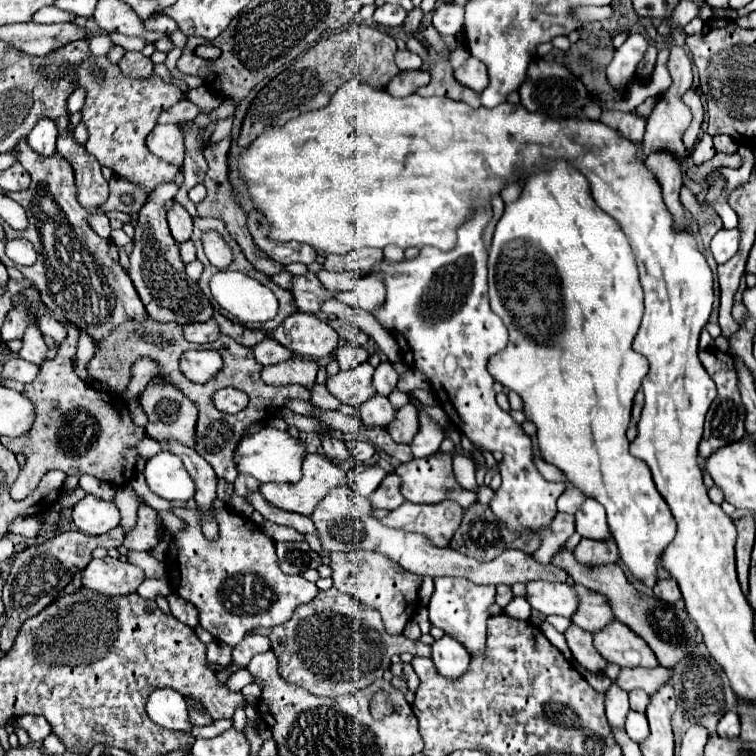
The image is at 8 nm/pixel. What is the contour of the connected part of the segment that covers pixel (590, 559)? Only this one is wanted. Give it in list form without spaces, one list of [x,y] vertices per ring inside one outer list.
[[[581,539],[581,543],[575,547],[575,557],[583,565],[603,565],[603,563],[615,563],[619,559],[617,543],[613,539],[607,541],[593,541],[593,539]]]

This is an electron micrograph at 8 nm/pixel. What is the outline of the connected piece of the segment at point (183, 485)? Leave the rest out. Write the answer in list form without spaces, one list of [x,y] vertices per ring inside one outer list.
[[[161,451],[151,457],[143,475],[147,479],[147,487],[167,501],[189,501],[195,493],[195,485],[181,459],[169,451]]]

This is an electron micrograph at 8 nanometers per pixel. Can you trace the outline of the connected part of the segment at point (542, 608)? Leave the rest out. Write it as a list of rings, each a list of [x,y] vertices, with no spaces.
[[[529,581],[525,583],[525,599],[541,615],[563,615],[571,617],[577,609],[575,589],[567,583],[551,581]]]

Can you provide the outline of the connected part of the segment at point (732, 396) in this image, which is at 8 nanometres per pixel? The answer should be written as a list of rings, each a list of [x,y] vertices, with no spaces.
[[[711,347],[707,351],[699,351],[699,359],[717,385],[717,397],[707,411],[705,433],[703,433],[703,439],[699,443],[699,455],[703,459],[707,459],[719,447],[731,445],[733,441],[739,441],[745,435],[745,425],[743,425],[745,423],[745,405],[743,405],[741,393],[737,389],[737,369],[733,369],[733,357],[729,353],[721,353],[719,349]]]

